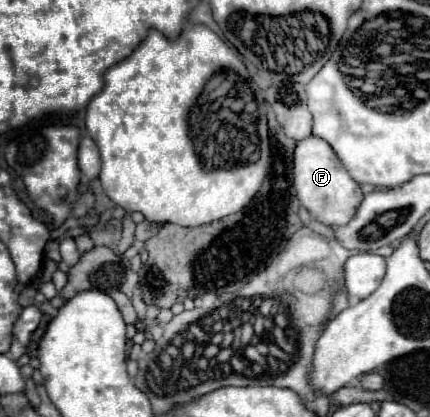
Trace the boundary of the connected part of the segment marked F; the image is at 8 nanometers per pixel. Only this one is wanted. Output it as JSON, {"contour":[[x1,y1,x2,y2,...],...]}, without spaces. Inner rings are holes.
{"contour":[[309,136,301,142,297,142,293,162,295,162,293,184,297,190,299,202,319,222,323,222,327,226,347,224,353,218,355,208,359,206,363,192,361,192,359,182,353,182,353,178,349,178,349,172,345,170,345,166,341,166,341,160,337,158,337,154,333,154,333,148,323,138]]}

